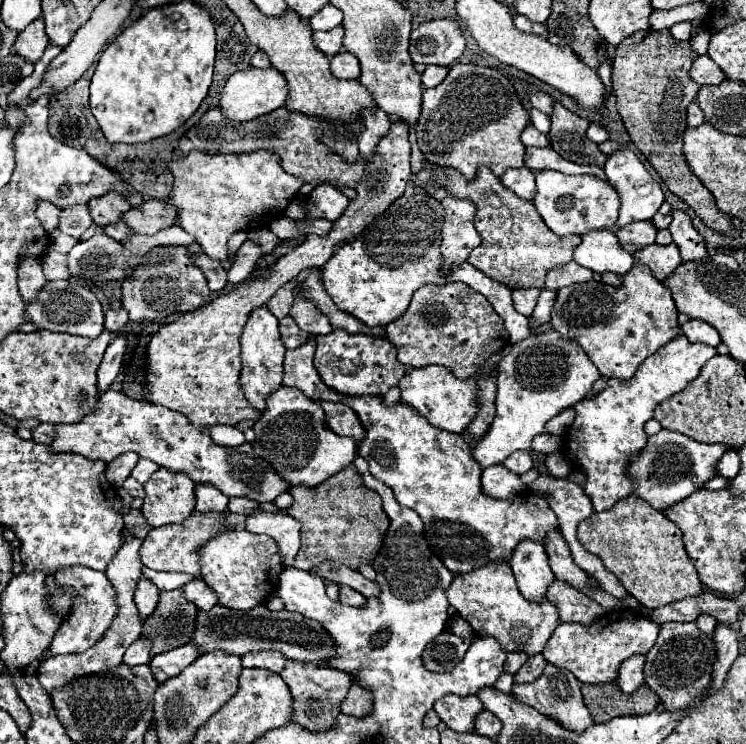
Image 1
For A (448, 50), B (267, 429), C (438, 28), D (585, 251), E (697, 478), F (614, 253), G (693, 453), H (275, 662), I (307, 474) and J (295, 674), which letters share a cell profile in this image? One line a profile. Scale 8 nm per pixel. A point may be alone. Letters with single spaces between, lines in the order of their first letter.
A C
B I
D F
E G
H
J

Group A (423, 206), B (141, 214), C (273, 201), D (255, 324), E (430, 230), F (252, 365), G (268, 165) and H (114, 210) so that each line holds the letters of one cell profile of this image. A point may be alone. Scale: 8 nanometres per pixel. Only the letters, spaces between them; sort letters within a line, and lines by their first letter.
A E
B
C G
D F
H

